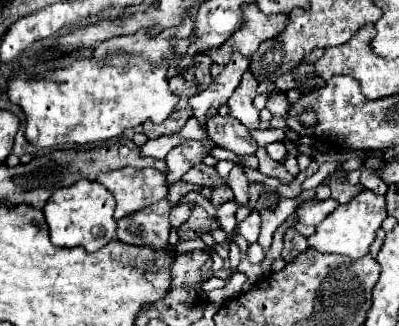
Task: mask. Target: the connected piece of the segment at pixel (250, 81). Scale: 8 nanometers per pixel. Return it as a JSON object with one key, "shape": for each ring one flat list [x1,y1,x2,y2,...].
{"shape":[[250,71,244,73,242,77,242,83,240,87,234,91,234,95,230,97,228,101,228,107,230,107,230,115,238,121,242,121,248,129,258,129,260,125,260,117,258,117,258,109,254,107,254,97,258,95,256,93,256,79]]}

